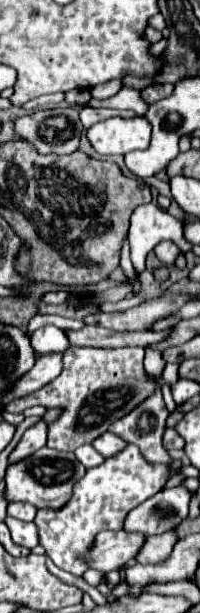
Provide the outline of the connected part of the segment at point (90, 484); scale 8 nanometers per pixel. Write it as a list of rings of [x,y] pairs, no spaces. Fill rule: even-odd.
[[[129,444],[123,452],[107,458],[101,466],[87,470],[79,484],[75,484],[73,496],[65,504],[65,508],[37,510],[35,524],[39,530],[39,544],[61,570],[83,576],[83,572],[89,570],[83,556],[91,550],[95,536],[101,530],[121,530],[125,516],[135,506],[161,492],[169,476],[181,466],[181,460],[171,460],[171,464],[151,464],[143,458],[135,444]]]

